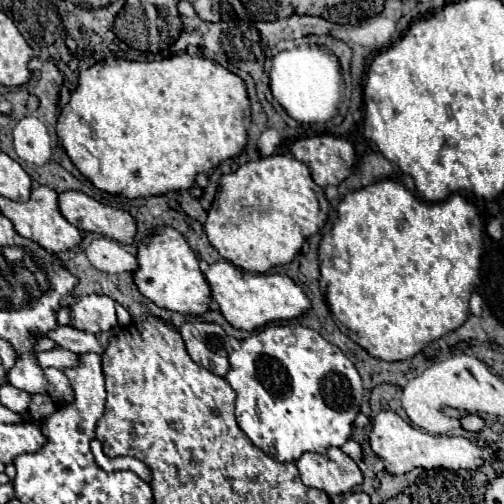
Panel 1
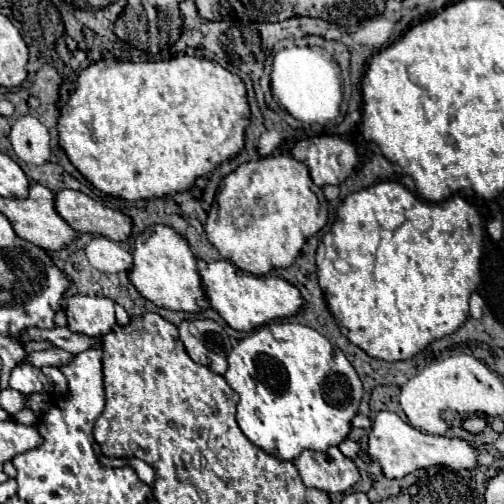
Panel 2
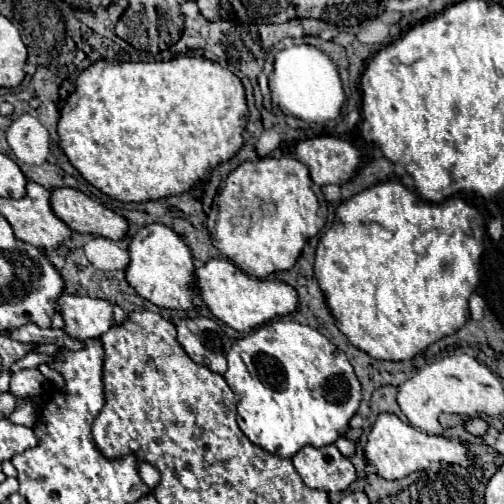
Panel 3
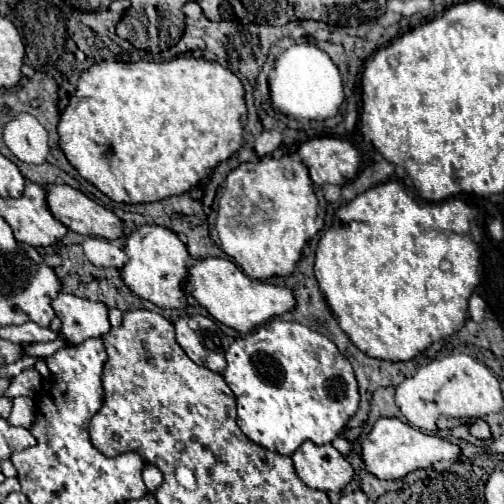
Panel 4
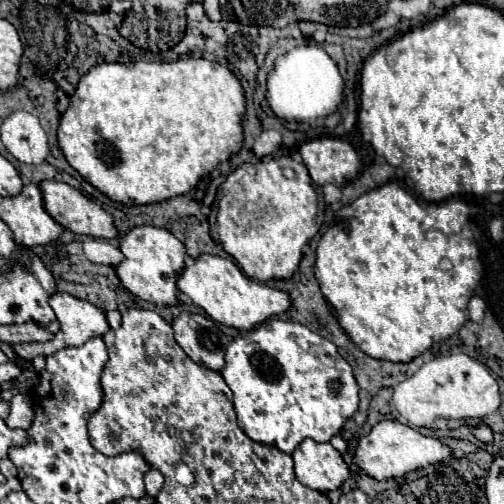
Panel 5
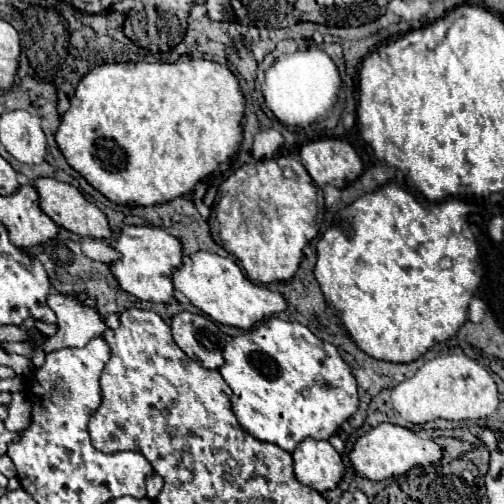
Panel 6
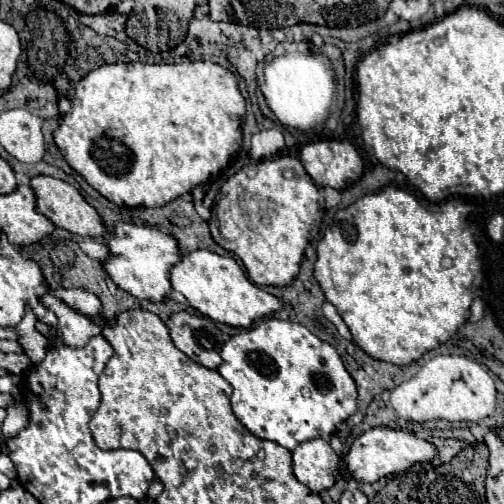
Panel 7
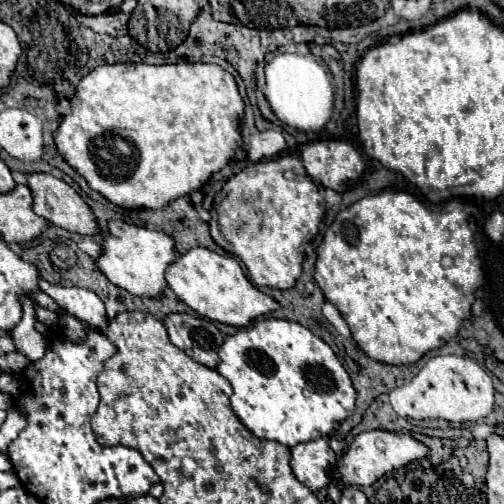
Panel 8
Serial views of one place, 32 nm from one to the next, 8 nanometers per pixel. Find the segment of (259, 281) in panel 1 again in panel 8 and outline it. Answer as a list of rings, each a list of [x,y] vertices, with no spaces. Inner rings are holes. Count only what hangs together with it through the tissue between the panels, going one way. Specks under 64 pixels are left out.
[[[194,248],[180,256],[166,270],[168,286],[200,316],[230,326],[248,326],[252,320],[278,310],[278,302],[258,290],[246,276],[240,264],[230,256],[220,256],[208,248]]]

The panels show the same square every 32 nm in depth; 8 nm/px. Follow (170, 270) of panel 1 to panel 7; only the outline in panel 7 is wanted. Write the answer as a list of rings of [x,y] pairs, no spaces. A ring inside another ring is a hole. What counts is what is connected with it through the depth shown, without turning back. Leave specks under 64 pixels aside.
[[[116,224],[114,236],[108,240],[108,250],[112,258],[104,262],[106,272],[110,278],[126,292],[140,300],[164,302],[172,290],[170,286],[170,268],[180,262],[180,250],[174,236],[150,228],[150,226],[136,226],[136,224]]]

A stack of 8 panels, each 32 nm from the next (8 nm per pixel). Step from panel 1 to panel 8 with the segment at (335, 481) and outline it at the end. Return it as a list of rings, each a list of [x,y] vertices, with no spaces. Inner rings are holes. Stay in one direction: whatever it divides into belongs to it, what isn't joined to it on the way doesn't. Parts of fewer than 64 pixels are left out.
[[[316,438],[292,448],[290,464],[294,476],[312,492],[318,492],[332,484],[332,478],[328,474],[336,464],[336,454],[324,438]]]

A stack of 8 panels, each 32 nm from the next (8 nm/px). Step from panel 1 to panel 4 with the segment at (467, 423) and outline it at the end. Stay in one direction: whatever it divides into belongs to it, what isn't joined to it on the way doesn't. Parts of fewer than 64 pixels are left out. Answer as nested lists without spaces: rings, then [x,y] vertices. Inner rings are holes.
[[[474,420],[474,422],[468,426],[468,430],[470,430],[472,436],[476,436],[476,438],[480,438],[480,440],[490,438],[490,428],[488,428],[488,424],[486,424],[484,420]]]

